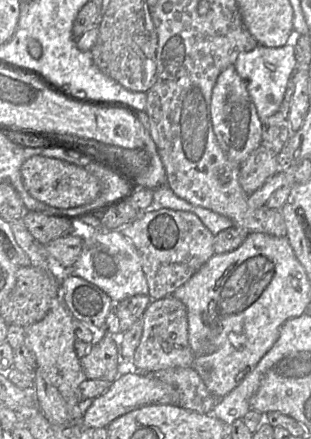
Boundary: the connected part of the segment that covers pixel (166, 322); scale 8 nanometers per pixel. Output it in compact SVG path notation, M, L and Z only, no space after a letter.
M172 295L151 300L142 315L143 331L132 364L137 373L153 373L162 369L192 366L193 354L188 339L188 315L186 306Z

